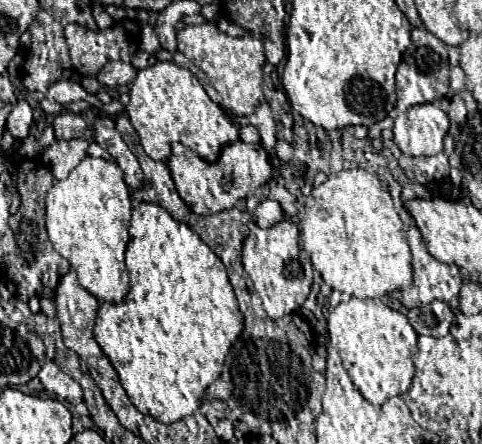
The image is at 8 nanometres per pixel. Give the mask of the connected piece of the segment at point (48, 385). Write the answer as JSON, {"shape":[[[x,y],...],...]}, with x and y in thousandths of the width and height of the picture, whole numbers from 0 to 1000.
{"shape":[[[108,811],[91,820],[91,829],[79,842],[91,878],[104,892],[116,892],[124,901],[145,905],[145,910],[162,910],[170,905],[170,874],[158,856],[149,856],[141,842],[133,842],[124,833],[120,820],[112,820]]]}

